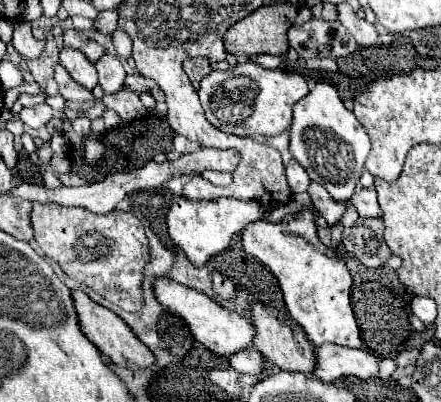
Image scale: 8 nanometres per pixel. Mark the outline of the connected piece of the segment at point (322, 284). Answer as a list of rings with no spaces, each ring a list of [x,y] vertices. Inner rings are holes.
[[[303,210],[297,220],[285,224],[271,224],[255,220],[243,230],[243,248],[265,266],[271,268],[279,280],[285,306],[291,318],[303,326],[307,338],[315,344],[339,344],[347,348],[365,348],[361,330],[351,308],[351,274],[341,258],[327,256],[327,248],[319,246],[315,236],[315,222],[309,210]],[[315,238],[313,242],[309,242]]]

